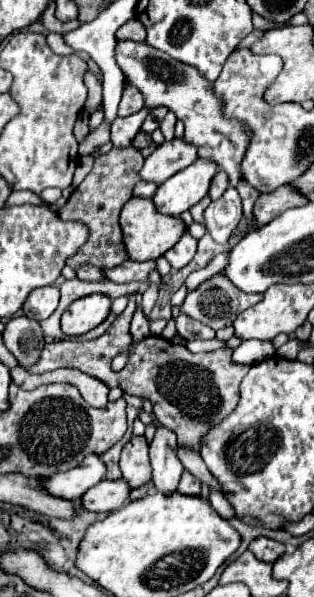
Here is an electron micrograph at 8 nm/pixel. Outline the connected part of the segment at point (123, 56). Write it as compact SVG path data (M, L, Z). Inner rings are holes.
M120 40L116 44L116 62L120 70L124 72L126 80L136 86L144 96L144 108L128 118L116 118L112 122L112 144L118 148L130 148L136 132L140 130L144 118L154 110L154 106L166 106L170 108L186 126L184 130L184 142L194 144L198 148L200 158L208 158L216 162L224 172L228 172L230 186L236 186L240 176L240 162L246 152L246 144L250 142L250 130L238 124L238 120L226 120L222 118L222 104L218 96L214 96L212 84L198 74L196 68L190 68L170 56L166 52L160 52L152 48L146 40L134 42L134 40Z

